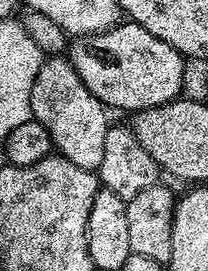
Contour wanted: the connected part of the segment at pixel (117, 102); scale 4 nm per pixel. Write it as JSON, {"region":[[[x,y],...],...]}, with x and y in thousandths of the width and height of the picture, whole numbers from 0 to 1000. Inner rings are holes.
{"region":[[[630,74],[553,92],[514,122],[351,140],[313,177],[308,207],[346,232],[365,277],[385,277],[404,321],[423,321],[423,336],[442,336],[442,351],[462,351],[462,365],[481,365],[481,380],[510,391],[514,406],[591,402],[606,424],[861,369],[870,343],[856,339],[870,336],[875,295],[894,284],[899,229],[875,199],[846,188],[846,173],[788,159],[788,144],[750,144],[731,114],[692,114],[692,100]]]}

